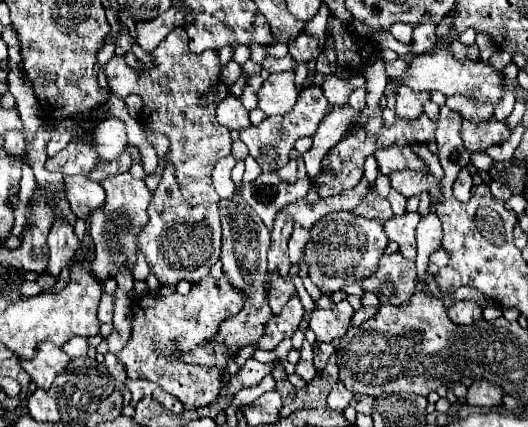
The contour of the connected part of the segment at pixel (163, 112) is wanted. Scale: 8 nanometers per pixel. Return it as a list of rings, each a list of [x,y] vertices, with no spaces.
[[[175,29],[167,35],[167,39],[163,39],[163,45],[159,45],[153,51],[153,63],[151,65],[143,65],[139,63],[139,73],[135,73],[131,67],[125,65],[123,57],[113,57],[107,65],[105,65],[105,75],[107,75],[107,85],[111,89],[113,95],[117,97],[127,97],[127,95],[139,95],[143,99],[143,109],[141,109],[141,119],[145,123],[145,127],[153,133],[163,133],[169,137],[171,145],[167,151],[167,161],[175,165],[177,173],[177,183],[181,187],[181,195],[185,197],[185,201],[189,205],[201,205],[201,203],[219,203],[219,197],[215,193],[213,181],[211,181],[211,173],[213,167],[219,159],[231,155],[231,135],[229,129],[219,125],[215,121],[215,107],[217,105],[201,105],[201,93],[205,93],[207,89],[215,87],[219,83],[219,57],[217,51],[207,51],[201,55],[195,55],[189,51],[187,47],[187,33],[183,29]]]

